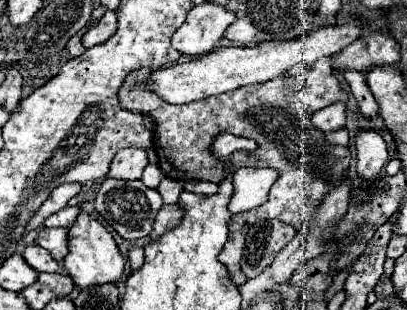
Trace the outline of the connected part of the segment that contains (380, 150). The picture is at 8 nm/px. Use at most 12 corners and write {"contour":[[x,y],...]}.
{"contour":[[374,127],[356,135],[356,173],[372,183],[388,161]]}

